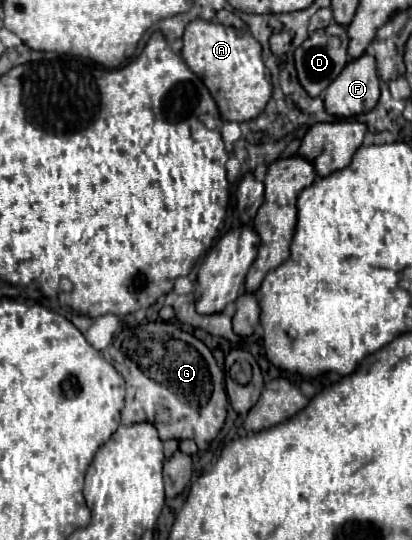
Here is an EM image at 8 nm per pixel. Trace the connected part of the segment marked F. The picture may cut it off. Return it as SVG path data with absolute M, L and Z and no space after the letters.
M362 54L358 60L352 60L346 64L346 68L340 72L340 76L326 88L324 104L326 110L338 118L350 118L360 112L368 112L376 106L380 98L380 78L376 72L376 60L372 54Z

